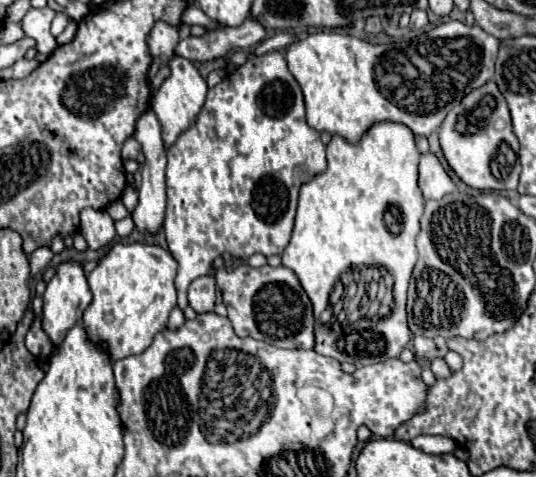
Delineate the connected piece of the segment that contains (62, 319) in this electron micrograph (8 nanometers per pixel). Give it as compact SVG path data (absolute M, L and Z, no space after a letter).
M73 260L61 262L43 294L43 330L49 334L55 346L59 346L67 330L73 328L83 318L83 312L89 306L89 302L91 302L91 290L87 284L83 262L73 262Z

